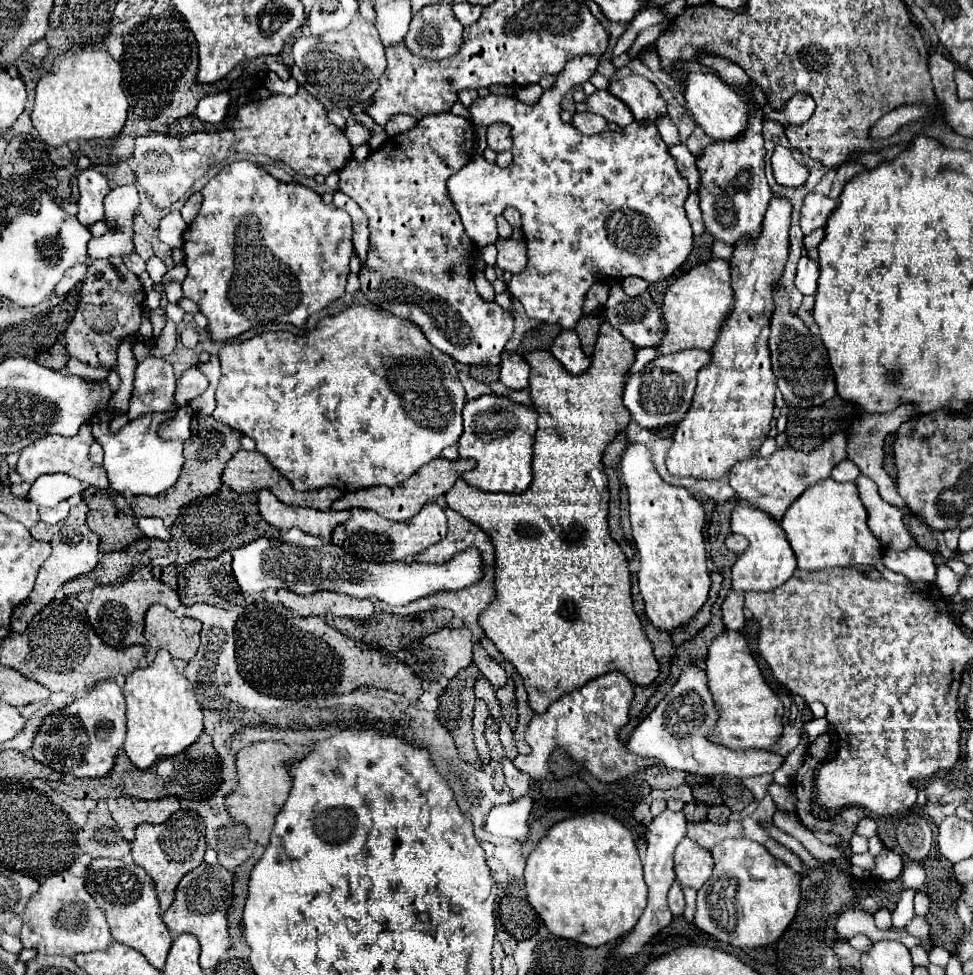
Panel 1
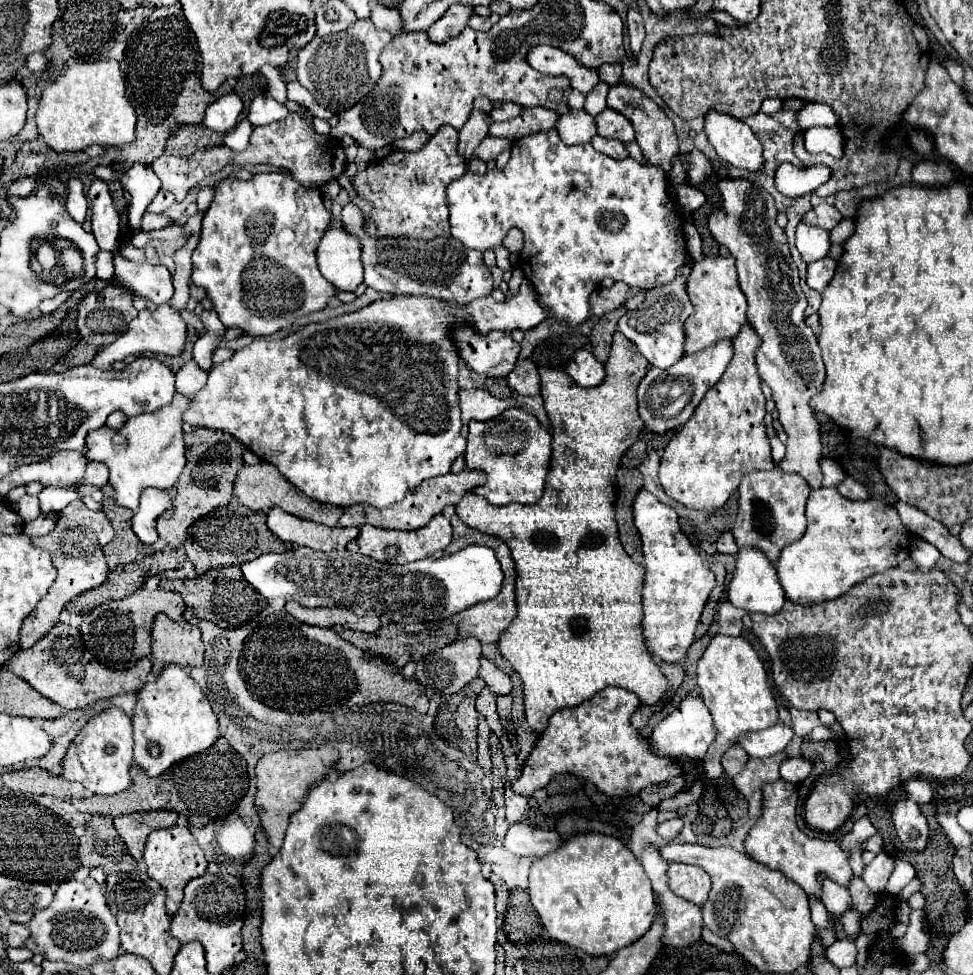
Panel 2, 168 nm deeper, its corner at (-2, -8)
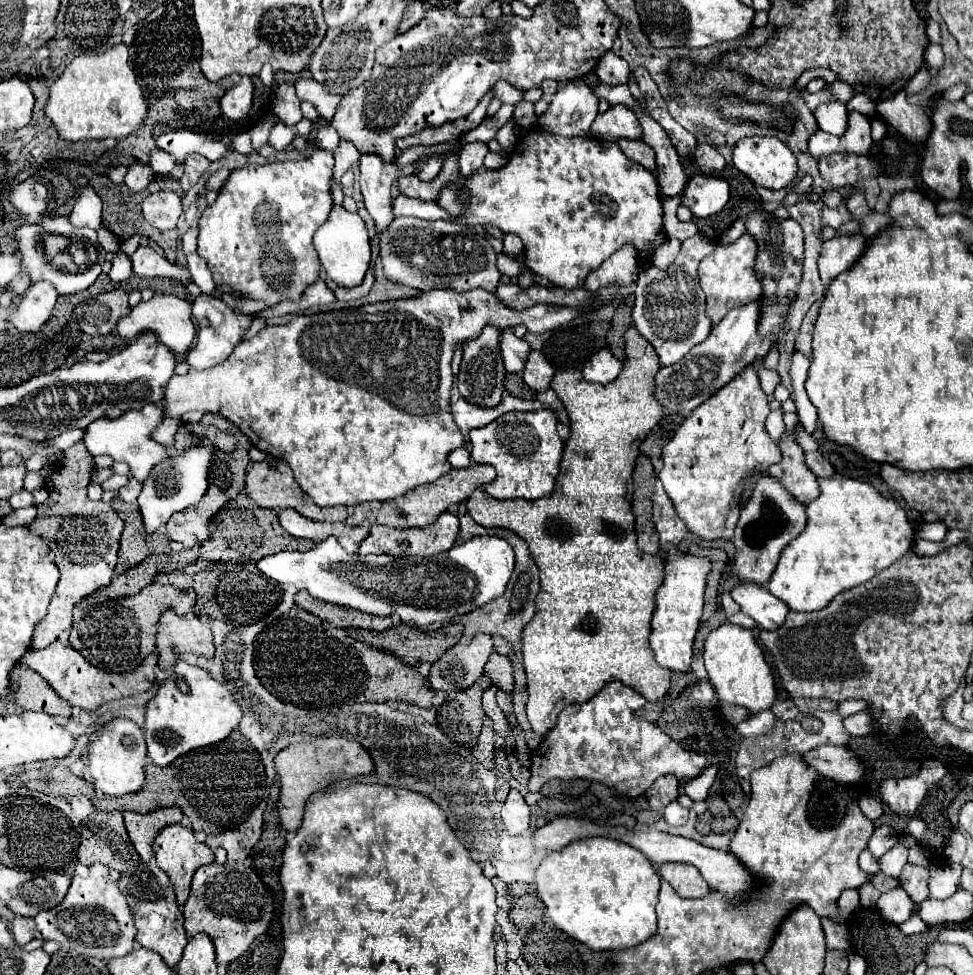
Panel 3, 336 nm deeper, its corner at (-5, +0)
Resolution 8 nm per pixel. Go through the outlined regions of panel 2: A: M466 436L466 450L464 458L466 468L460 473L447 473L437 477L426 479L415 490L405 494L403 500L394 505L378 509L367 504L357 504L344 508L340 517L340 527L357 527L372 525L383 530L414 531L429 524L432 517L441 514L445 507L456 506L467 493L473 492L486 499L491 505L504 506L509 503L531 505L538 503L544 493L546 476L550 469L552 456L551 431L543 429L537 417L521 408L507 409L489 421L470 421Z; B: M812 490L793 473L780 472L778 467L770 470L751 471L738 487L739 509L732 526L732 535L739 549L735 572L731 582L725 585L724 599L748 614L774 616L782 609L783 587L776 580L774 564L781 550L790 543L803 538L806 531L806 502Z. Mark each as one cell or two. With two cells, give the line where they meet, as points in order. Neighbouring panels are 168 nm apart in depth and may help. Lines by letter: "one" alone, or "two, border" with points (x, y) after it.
A: two, border (466, 468), (479, 469), (485, 474), (485, 481), (471, 491)
B: two, border (739, 550), (744, 547), (756, 547), (773, 564)

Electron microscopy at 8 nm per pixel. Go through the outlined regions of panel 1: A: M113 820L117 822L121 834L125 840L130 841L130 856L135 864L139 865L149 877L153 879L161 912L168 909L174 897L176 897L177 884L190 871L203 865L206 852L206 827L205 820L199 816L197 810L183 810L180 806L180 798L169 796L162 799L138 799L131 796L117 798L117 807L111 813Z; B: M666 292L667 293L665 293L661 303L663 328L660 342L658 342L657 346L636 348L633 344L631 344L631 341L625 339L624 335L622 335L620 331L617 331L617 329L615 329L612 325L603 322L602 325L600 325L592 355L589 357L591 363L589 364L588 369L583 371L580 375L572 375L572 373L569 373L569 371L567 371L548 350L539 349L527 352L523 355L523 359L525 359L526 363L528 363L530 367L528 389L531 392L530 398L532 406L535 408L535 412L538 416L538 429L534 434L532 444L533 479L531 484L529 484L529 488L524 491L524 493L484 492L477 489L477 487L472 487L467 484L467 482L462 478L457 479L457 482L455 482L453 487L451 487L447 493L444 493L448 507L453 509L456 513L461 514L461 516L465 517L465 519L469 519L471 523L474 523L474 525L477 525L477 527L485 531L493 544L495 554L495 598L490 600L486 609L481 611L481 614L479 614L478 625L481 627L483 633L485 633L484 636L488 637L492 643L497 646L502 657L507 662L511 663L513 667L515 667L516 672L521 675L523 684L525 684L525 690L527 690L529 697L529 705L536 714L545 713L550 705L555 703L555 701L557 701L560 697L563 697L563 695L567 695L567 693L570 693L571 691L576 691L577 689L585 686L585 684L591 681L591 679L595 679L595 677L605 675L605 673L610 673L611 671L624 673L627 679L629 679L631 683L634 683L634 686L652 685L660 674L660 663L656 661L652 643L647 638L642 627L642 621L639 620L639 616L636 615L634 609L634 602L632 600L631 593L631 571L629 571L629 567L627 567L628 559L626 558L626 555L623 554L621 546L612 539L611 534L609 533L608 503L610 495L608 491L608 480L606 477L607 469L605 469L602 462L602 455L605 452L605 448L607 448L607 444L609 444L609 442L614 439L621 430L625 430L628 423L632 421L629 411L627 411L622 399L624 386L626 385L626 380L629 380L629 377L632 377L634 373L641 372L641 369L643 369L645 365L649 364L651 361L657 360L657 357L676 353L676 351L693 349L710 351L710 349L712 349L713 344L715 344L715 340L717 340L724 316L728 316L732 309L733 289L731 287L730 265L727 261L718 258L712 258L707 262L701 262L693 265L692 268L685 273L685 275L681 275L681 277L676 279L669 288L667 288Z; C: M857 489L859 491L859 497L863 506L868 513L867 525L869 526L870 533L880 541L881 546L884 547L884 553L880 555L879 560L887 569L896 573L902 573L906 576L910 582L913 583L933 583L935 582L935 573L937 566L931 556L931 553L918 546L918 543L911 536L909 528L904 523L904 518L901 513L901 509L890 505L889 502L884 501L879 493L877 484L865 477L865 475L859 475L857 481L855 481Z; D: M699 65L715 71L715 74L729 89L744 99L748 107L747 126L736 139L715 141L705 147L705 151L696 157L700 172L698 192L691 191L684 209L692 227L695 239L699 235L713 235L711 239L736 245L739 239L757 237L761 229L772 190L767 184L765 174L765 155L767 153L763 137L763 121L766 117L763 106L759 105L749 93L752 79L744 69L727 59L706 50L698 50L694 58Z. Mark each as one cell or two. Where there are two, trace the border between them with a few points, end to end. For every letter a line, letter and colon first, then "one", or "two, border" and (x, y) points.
A: two, border (180, 809), (177, 809), (160, 823), (142, 822), (135, 829), (130, 842)
B: two, border (635, 347), (633, 361), (624, 375), (625, 380)
C: two, border (918, 547), (899, 551), (892, 549), (884, 550)
D: two, border (698, 192), (699, 207), (706, 232)

